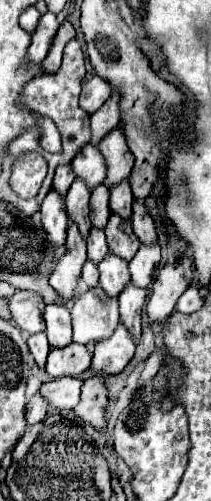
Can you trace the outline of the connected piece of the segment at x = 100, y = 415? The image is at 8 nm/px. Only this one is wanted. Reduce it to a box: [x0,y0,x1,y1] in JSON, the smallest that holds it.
[73,375,109,437]

